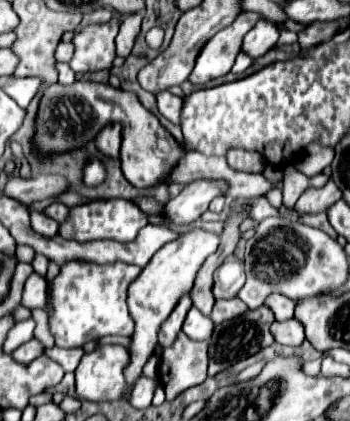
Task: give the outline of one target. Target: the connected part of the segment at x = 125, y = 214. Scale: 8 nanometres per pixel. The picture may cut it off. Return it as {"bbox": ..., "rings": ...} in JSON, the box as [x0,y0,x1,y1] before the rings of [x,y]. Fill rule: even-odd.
{"bbox":[60,198,146,242],"rings":[[[114,198],[106,202],[92,202],[84,206],[76,206],[70,212],[70,218],[60,224],[60,234],[68,240],[78,240],[78,242],[88,242],[88,240],[118,240],[118,242],[130,242],[136,238],[142,226],[146,226],[146,214],[140,212],[132,202]]]}

